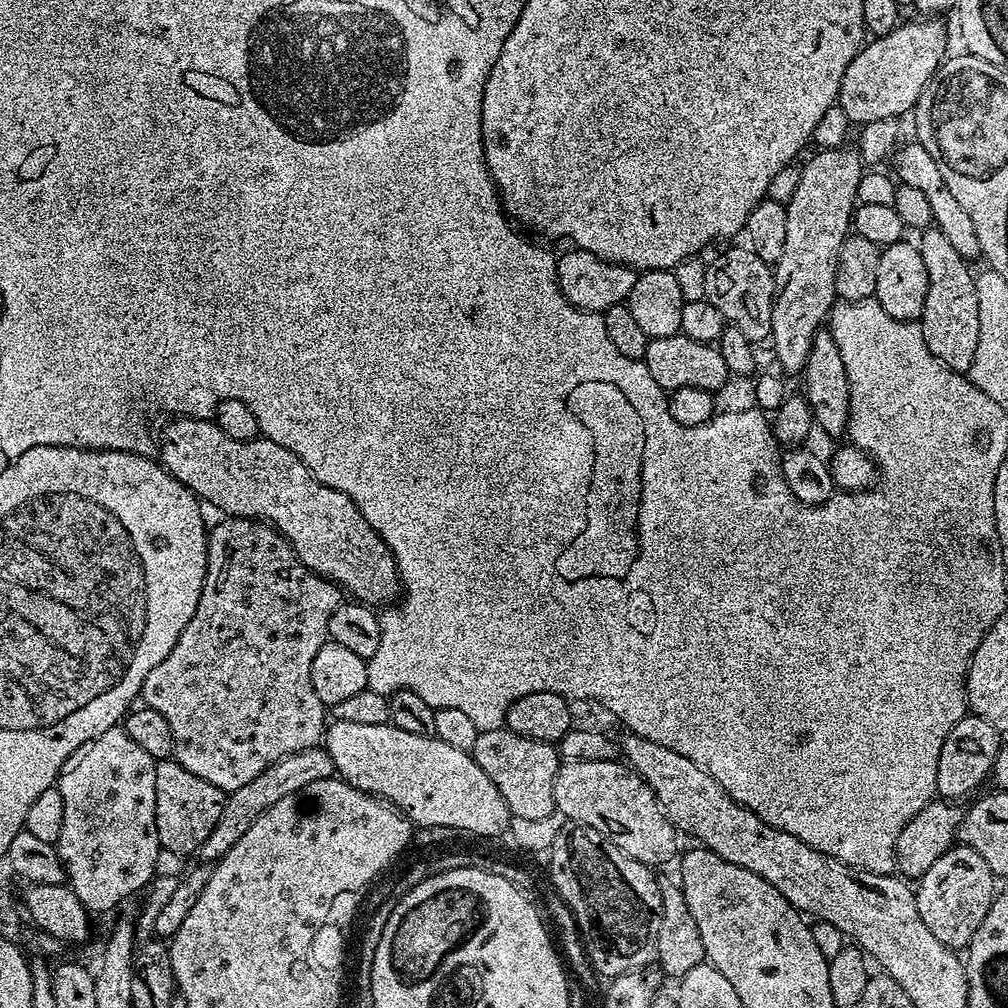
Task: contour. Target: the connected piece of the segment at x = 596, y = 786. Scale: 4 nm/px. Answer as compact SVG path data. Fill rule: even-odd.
M616 760L561 763L554 782L554 798L556 812L564 815L565 821L598 830L638 862L649 866L664 864L676 848L677 829L668 821L652 787Z

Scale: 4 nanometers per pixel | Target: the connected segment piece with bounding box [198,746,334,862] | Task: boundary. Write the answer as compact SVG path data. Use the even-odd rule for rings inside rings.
M320 746L302 750L298 754L278 761L266 770L262 770L262 774L258 774L258 778L254 778L254 782L246 782L246 786L227 793L222 818L218 818L218 826L214 826L214 830L210 832L210 838L200 847L199 859L204 859L201 860L204 862L221 860L236 845L238 838L242 838L242 834L246 834L246 830L250 830L250 826L254 826L258 817L270 806L274 806L274 802L282 802L282 798L286 798L286 794L294 794L302 786L310 786L310 782L330 780L333 779L333 776L334 769L330 754Z

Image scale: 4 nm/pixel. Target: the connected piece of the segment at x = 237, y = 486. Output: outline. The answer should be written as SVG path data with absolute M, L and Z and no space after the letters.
M176 416L160 432L159 463L164 465L172 477L182 482L205 505L213 504L225 517L240 516L243 520L262 520L271 524L280 535L285 536L288 545L311 572L317 572L333 584L348 592L353 601L369 606L388 606L397 599L401 591L400 571L392 557L392 551L382 538L362 518L358 506L346 494L318 482L310 470L286 446L263 438L238 442L222 430L215 419L199 420L193 416Z

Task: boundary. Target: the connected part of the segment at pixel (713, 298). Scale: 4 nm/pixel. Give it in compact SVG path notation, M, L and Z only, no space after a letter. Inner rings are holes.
M747 246L728 248L716 256L704 272L703 299L709 300L724 315L731 327L742 330L753 342L767 341L772 334L772 307L776 297L773 269Z

